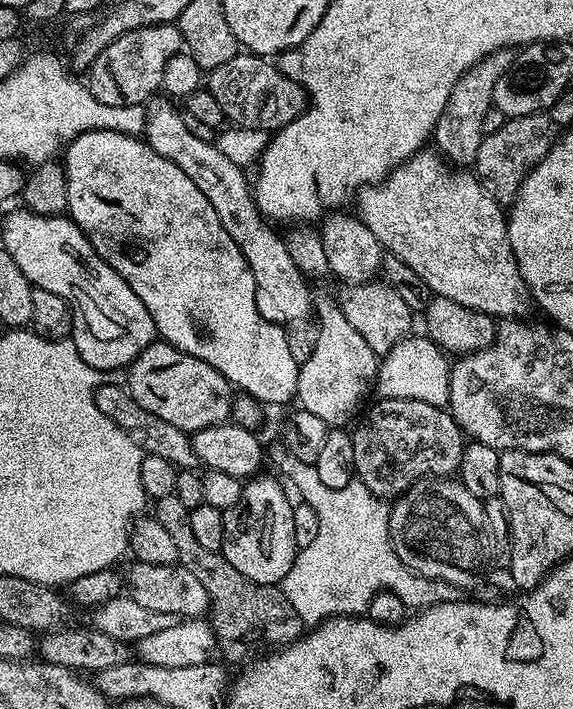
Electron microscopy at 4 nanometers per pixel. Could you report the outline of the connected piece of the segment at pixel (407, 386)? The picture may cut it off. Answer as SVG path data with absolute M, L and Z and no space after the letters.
M409 335L400 340L389 352L383 353L379 361L379 371L376 373L375 387L380 388L381 397L393 400L421 400L430 402L430 406L444 408L448 403L448 374L450 360L447 355L423 335Z

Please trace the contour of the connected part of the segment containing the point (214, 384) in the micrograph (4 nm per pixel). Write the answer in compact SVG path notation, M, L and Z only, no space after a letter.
M163 340L153 341L130 363L126 375L127 390L138 406L183 432L191 434L206 426L225 423L231 417L234 390L225 376Z

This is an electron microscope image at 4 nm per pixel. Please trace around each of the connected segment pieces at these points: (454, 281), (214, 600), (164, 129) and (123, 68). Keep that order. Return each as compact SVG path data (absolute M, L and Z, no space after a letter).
M435 150L415 152L379 184L361 188L354 200L355 211L370 234L378 238L385 253L402 258L402 262L406 262L406 266L410 266L410 270L426 282L433 294L450 298L493 318L523 317L528 304L530 308L530 297L526 282L518 270L514 250L510 250L505 209L488 195L471 171L456 170L452 173L451 170L445 157Z
M175 494L155 501L154 519L172 535L178 545L178 561L180 567L190 570L198 582L202 582L208 595L208 610L206 619L211 624L219 651L228 656L236 656L243 648L252 648L255 644L272 644L268 646L283 646L300 639L306 631L302 618L294 611L294 606L286 602L283 587L274 584L259 584L246 574L238 574L234 566L225 558L223 551L211 552L202 550L202 546L194 538L188 525L188 510L182 506L182 501Z
M156 98L147 105L143 139L155 152L162 154L162 158L174 162L174 166L178 166L178 170L182 170L182 174L186 174L186 178L190 178L190 182L194 182L198 186L198 190L202 190L202 194L206 194L206 202L210 202L210 206L214 206L214 214L218 214L218 222L222 222L222 226L226 226L226 234L230 234L230 238L234 238L234 242L246 258L248 269L254 274L256 283L254 302L258 306L258 314L262 314L262 318L266 318L270 323L281 326L296 324L299 320L306 319L308 315L311 317L314 312L314 292L308 289L309 281L294 262L294 258L290 258L287 239L283 235L279 236L272 229L275 227L256 207L254 188L249 177L248 180L244 177L245 169L239 164L230 162L230 158L226 158L226 154L222 154L222 150L218 150L215 143L198 138L198 134L194 134L194 130L190 130L190 126L186 126L185 113L177 105L176 109L172 104L175 103L171 99Z
M175 23L130 30L114 38L114 42L110 42L110 46L94 58L92 67L86 73L90 94L94 94L98 102L106 102L106 106L147 105L161 91L162 70L166 70L166 62L170 62L170 58L174 58L174 54L183 48L184 40Z

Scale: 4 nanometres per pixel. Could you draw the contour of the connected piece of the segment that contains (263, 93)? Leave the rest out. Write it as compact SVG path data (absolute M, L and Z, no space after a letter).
M238 54L230 62L211 69L206 76L206 87L218 98L225 121L253 134L275 134L294 118L304 113L306 93L302 85L292 81L271 59L251 54Z

